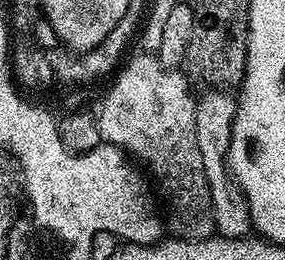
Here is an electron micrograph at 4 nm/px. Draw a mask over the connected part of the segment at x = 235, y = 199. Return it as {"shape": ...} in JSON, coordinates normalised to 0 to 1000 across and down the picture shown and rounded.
{"shape":[[[719,346],[691,385],[684,438],[684,515],[698,531],[698,592],[712,592],[712,669],[726,669],[726,700],[740,731],[747,835],[761,873],[758,904],[825,915],[877,904],[888,858],[867,792],[867,762],[818,669],[804,654],[804,565],[818,473],[832,435],[832,385],[789,346]]]}

